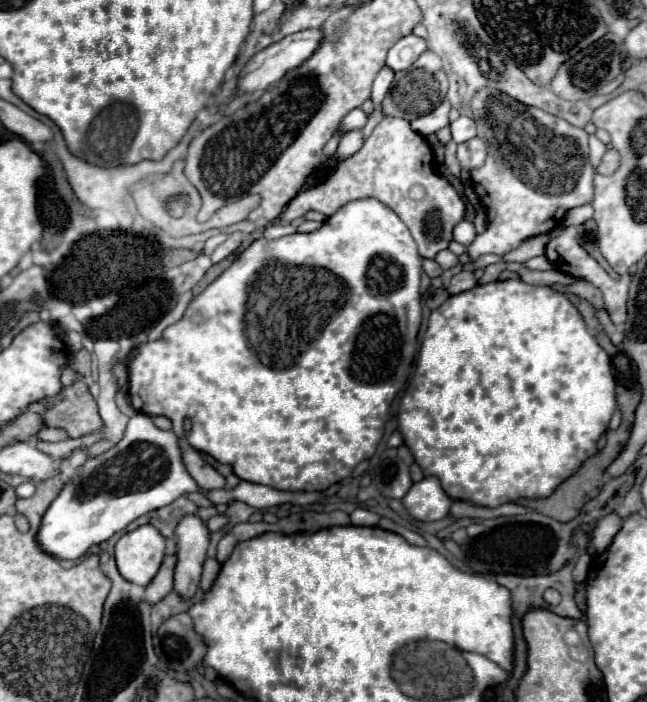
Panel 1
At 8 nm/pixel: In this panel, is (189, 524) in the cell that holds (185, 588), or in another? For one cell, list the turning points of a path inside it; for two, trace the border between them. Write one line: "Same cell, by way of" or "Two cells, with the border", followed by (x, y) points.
Same cell, by way of (193, 556)

